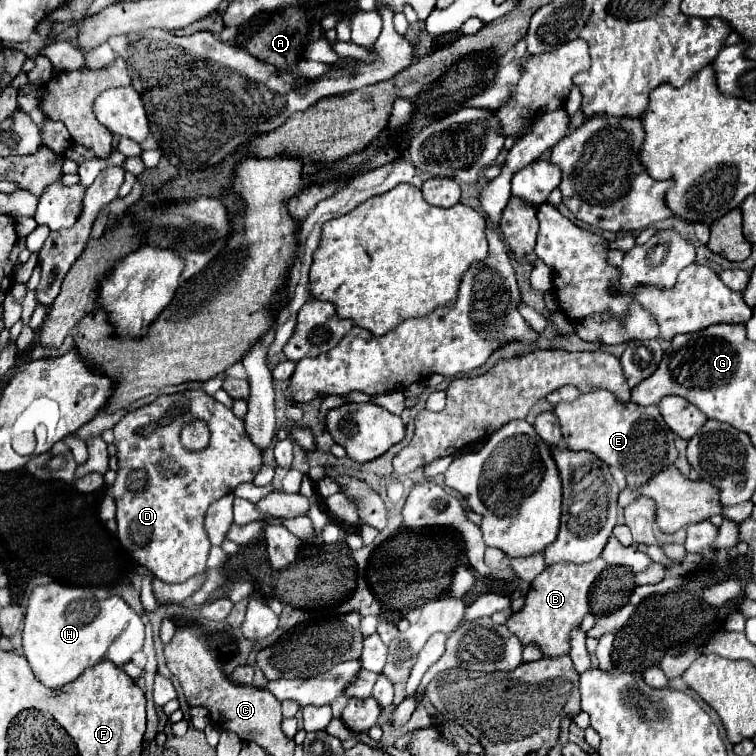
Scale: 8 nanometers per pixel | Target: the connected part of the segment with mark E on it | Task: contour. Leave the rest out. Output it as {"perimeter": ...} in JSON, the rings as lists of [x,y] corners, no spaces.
{"perimeter":[[[598,389],[570,403],[554,407],[560,419],[562,435],[572,451],[590,451],[610,467],[620,467],[626,473],[628,489],[640,489],[662,469],[674,465],[678,449],[674,445],[674,433],[664,425],[664,419],[656,405],[640,407],[636,403],[618,403],[614,393]]]}

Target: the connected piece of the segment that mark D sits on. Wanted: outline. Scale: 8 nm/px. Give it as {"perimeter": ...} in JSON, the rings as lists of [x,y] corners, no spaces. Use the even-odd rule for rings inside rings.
{"perimeter":[[[186,389],[174,395],[160,395],[156,401],[128,411],[114,427],[114,445],[118,457],[116,485],[112,485],[112,497],[116,501],[116,537],[124,551],[140,565],[152,571],[152,575],[164,583],[182,583],[194,573],[206,569],[210,541],[202,527],[206,509],[220,497],[232,493],[236,485],[252,481],[262,465],[262,451],[252,443],[246,433],[246,425],[232,409],[206,395],[202,389]],[[204,421],[210,429],[210,443],[206,449],[190,451],[180,441],[180,431],[192,423]]]}

